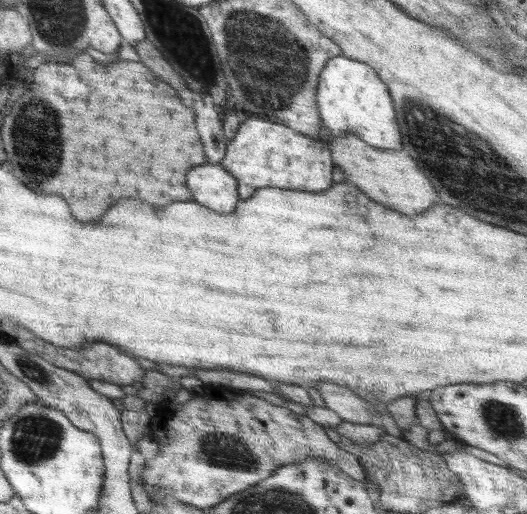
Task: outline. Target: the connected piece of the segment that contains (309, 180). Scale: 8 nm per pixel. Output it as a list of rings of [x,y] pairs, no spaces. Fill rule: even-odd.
[[[252,117],[240,125],[231,139],[219,164],[236,178],[241,200],[263,187],[321,192],[334,184],[332,174],[336,165],[323,137],[310,139],[284,124]]]

